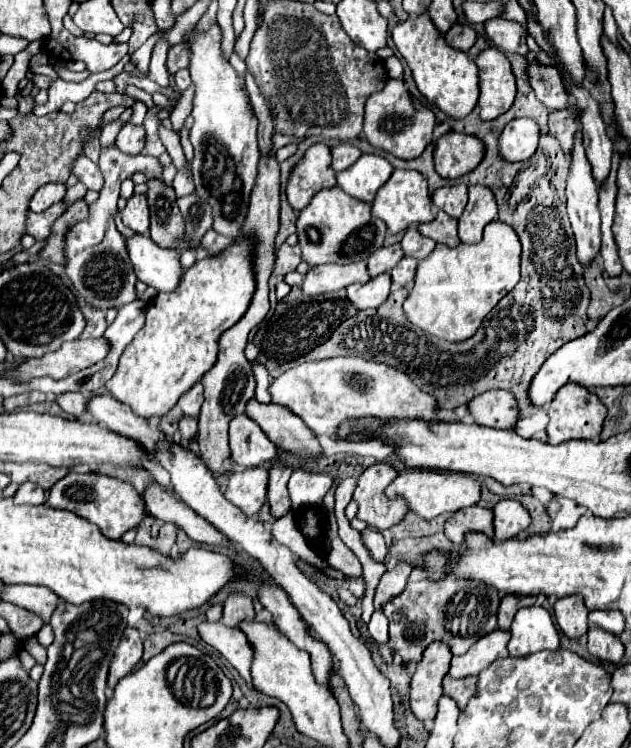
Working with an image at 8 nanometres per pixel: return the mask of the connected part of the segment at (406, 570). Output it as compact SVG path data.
M399 560L393 570L387 570L387 572L381 576L381 582L379 582L377 594L375 594L375 608L377 608L377 610L383 608L383 604L385 604L391 596L397 596L399 592L403 592L411 570L413 570L413 564L411 564L411 562Z

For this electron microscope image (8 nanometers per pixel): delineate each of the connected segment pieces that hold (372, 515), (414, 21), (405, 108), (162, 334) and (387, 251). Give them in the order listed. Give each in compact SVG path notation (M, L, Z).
M373 464L359 478L353 494L359 504L357 518L365 520L371 528L391 528L399 524L409 512L409 506L403 498L387 498L385 494L385 488L395 478L397 470L389 464Z
M427 14L399 22L393 28L391 38L393 38L399 54L409 64L419 92L431 104L435 104L441 112L445 112L447 116L453 116L453 118L465 118L475 108L477 98L479 98L479 70L477 70L475 62L469 58L467 52L451 48L445 42L443 34L433 26L433 22Z
M387 80L385 88L371 94L365 104L365 124L363 132L369 144L375 148L381 148L389 154L395 154L401 160L413 160L419 158L425 150L425 146L431 142L433 128L435 128L435 114L423 106L415 104L409 96L403 80Z
M239 236L229 248L213 256L201 256L191 268L181 276L175 292L159 292L145 306L145 326L135 334L131 344L119 358L119 366L113 378L107 382L107 390L119 402L131 406L135 414L143 418L167 414L179 400L179 396L189 390L217 360L219 338L225 330L241 320L245 314L253 292L255 292L255 272L253 272L253 240Z
M393 244L393 246L383 246L379 250L375 250L369 260L367 260L367 268L371 276L379 276L383 272L391 272L397 262L403 258L403 250L401 244Z

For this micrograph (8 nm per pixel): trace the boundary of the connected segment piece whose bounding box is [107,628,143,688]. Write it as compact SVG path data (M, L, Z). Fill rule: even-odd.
M127 628L123 632L123 638L121 638L121 642L115 650L115 656L111 660L111 666L109 666L109 678L107 678L109 688L115 688L119 678L133 672L133 668L141 660L141 654L143 654L141 634L135 628Z

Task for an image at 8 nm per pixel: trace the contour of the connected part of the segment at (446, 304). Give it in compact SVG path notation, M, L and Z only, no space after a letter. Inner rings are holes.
M499 220L485 226L485 234L479 244L459 244L455 248L437 244L435 250L419 262L415 286L403 304L405 316L411 324L441 340L467 340L475 334L497 302L515 288L519 282L519 262L521 242L517 232Z

